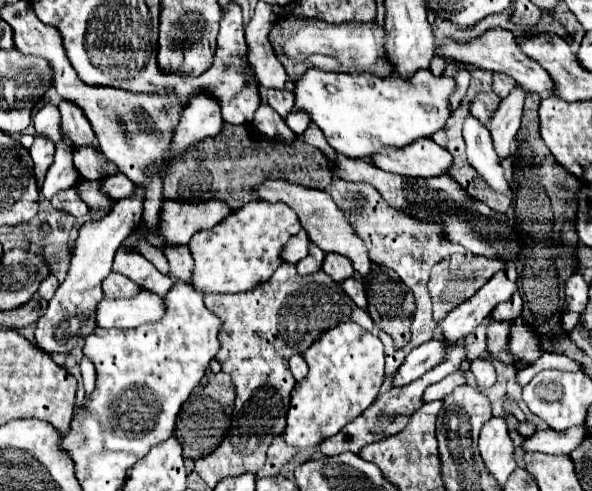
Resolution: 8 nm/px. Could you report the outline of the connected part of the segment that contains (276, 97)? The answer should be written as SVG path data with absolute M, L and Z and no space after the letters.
M266 90L266 100L268 104L282 116L282 120L286 120L290 108L294 106L294 94L290 90Z

